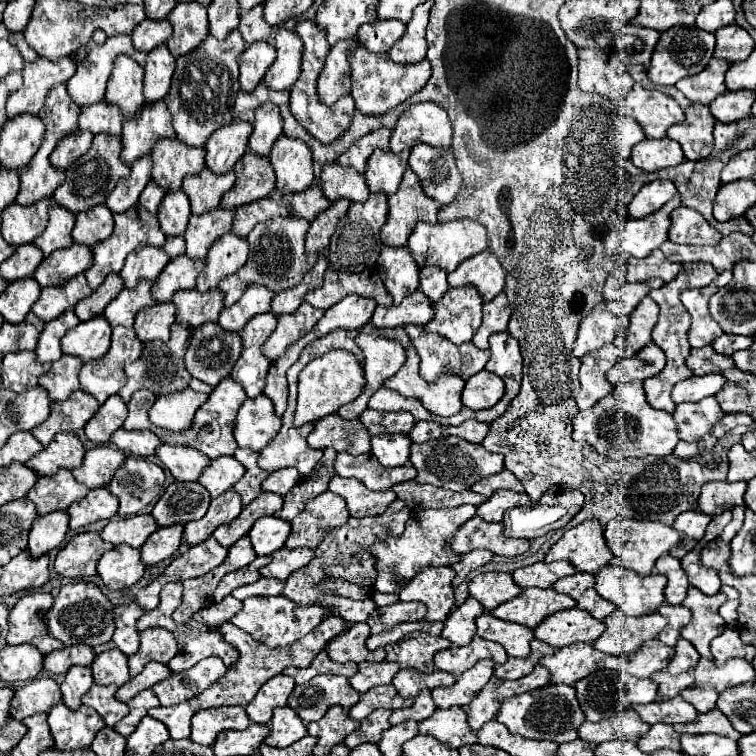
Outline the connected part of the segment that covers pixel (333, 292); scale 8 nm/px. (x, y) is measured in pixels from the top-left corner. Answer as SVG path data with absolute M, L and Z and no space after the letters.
M328 267L324 275L324 285L320 289L314 289L306 295L306 303L310 303L314 309L330 309L346 295L362 295L376 301L376 305L390 307L392 299L386 293L380 273L376 269L366 269L356 275L342 275Z

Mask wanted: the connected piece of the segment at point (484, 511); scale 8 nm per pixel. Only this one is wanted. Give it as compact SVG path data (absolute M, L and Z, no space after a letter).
M496 491L490 499L486 499L482 505L478 505L476 515L484 521L502 521L504 513L512 507L530 507L532 501L526 493L516 493L516 491Z

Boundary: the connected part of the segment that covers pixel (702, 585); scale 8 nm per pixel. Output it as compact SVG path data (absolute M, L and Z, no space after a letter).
M698 541L698 545L682 557L682 569L688 575L690 585L698 587L706 595L716 595L720 591L722 583L720 583L718 573L714 569L706 569L698 563L698 555L700 555L702 547L704 547L704 541Z

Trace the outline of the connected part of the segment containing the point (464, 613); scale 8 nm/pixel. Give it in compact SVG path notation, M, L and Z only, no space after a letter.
M468 597L468 601L464 605L460 605L458 609L454 609L448 619L444 621L444 631L442 637L452 641L454 645L466 645L472 641L474 633L476 633L476 625L474 619L482 613L482 605L474 599Z

